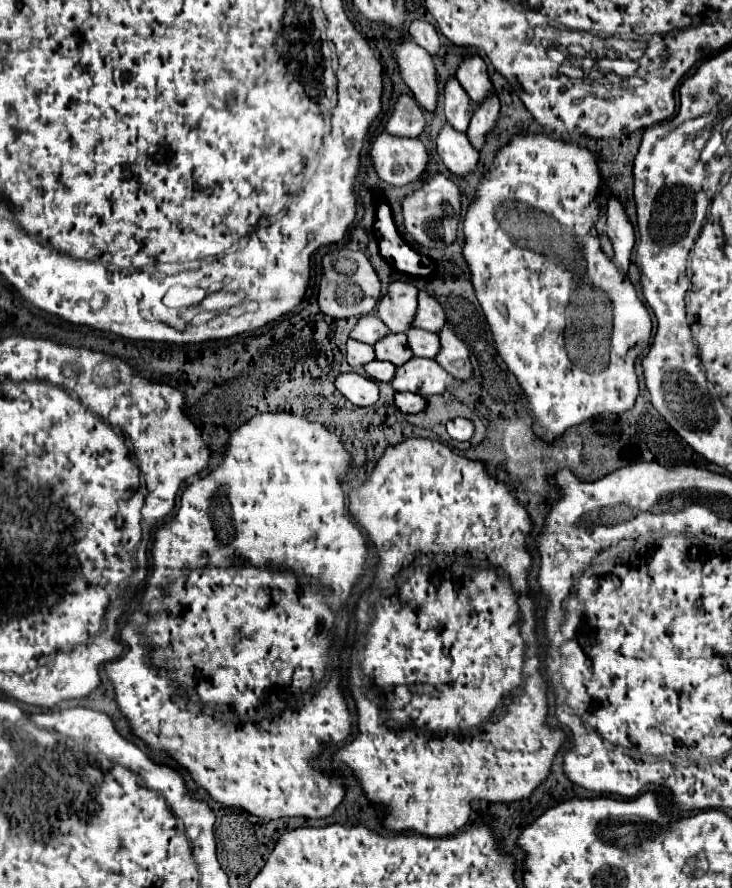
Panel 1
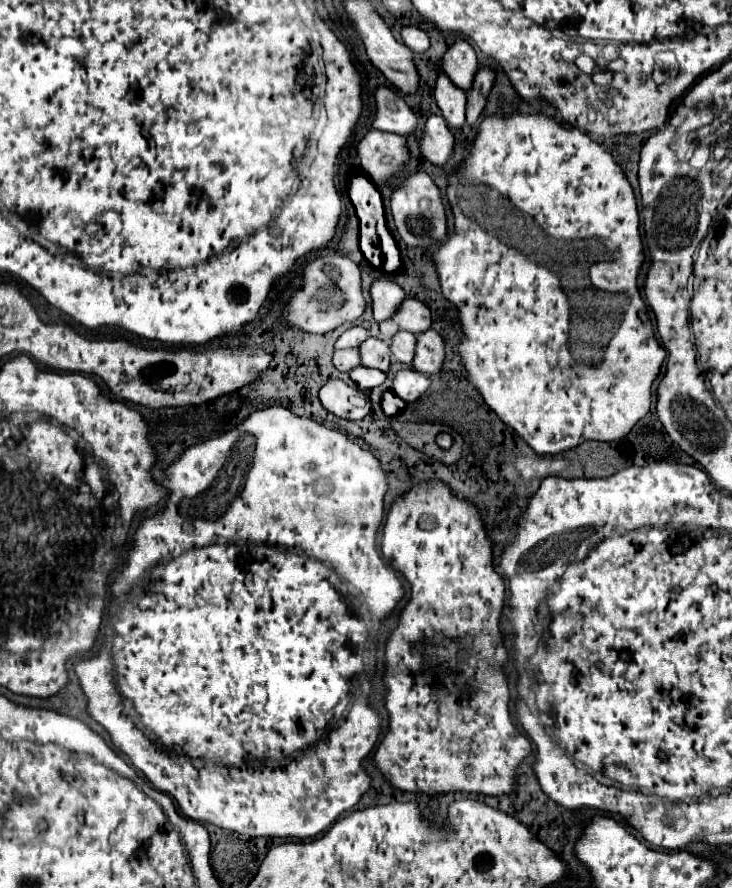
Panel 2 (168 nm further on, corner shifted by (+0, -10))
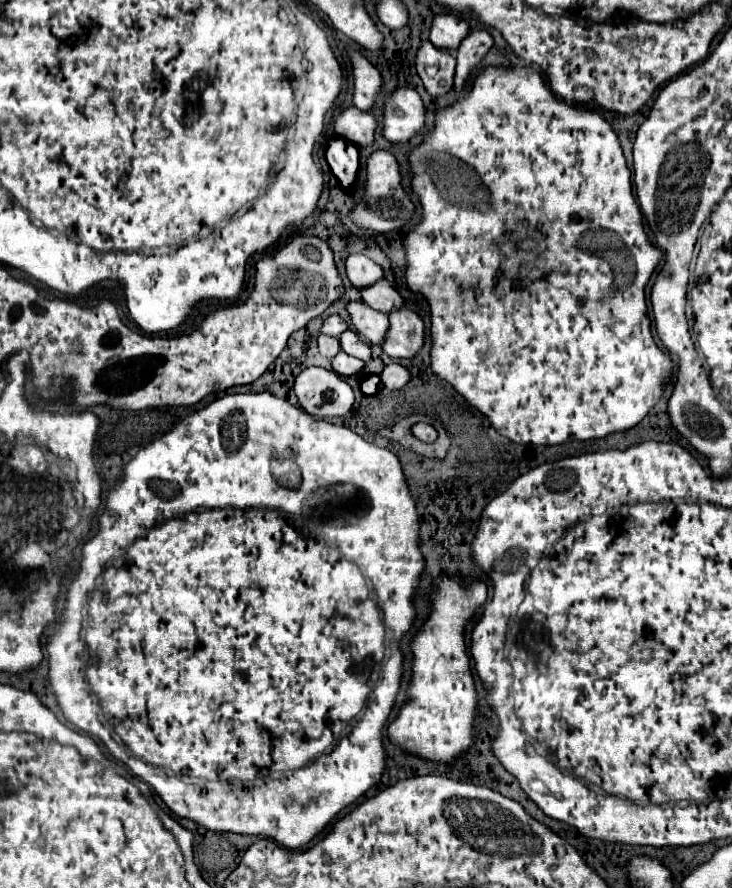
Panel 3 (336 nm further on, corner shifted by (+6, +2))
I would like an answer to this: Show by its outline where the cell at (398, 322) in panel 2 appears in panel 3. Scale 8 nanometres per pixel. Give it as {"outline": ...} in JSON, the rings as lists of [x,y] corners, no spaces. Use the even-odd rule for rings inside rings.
{"outline":[[[385,278],[373,282],[369,288],[361,288],[359,292],[361,292],[361,300],[367,306],[371,306],[379,312],[385,312],[385,314],[403,306],[401,294]]]}

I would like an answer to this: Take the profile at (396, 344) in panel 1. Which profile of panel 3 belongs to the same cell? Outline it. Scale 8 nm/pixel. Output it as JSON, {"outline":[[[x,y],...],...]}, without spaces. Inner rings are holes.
{"outline":[[[345,330],[339,336],[339,344],[341,344],[341,350],[347,352],[349,356],[355,356],[359,360],[369,360],[371,358],[371,348],[367,344],[363,344],[359,334],[353,332],[353,330]]]}

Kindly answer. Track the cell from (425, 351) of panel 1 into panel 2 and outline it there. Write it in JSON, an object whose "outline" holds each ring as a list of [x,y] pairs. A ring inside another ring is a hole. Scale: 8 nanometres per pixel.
{"outline":[[[399,332],[391,342],[391,354],[397,362],[411,366],[415,356],[415,334],[411,332]]]}

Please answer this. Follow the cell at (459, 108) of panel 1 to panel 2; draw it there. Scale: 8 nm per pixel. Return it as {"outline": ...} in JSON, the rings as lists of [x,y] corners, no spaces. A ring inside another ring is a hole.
{"outline":[[[439,72],[435,86],[435,100],[441,108],[445,122],[451,128],[461,128],[465,124],[465,92],[459,90],[445,72]]]}

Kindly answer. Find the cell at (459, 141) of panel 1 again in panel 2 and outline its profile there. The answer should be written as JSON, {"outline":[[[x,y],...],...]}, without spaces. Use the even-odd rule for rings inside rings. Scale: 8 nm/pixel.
{"outline":[[[429,116],[421,142],[423,158],[427,158],[437,166],[445,166],[445,162],[453,154],[453,148],[455,148],[455,138],[447,128],[445,120],[441,116]]]}

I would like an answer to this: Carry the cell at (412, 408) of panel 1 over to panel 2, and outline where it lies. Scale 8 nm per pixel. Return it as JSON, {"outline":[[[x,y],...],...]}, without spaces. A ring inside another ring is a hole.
{"outline":[[[385,392],[381,406],[383,406],[383,412],[387,416],[397,416],[405,408],[405,402],[399,400],[399,396],[395,396],[393,392]]]}

